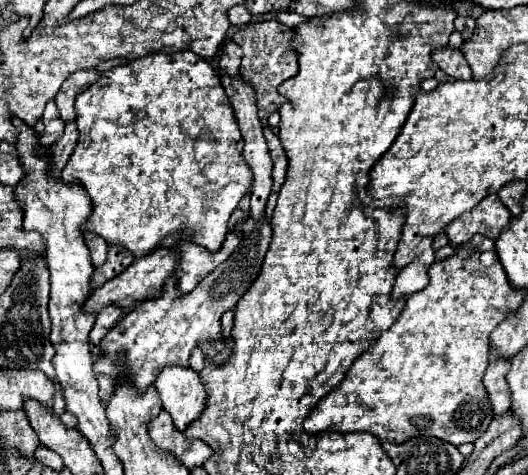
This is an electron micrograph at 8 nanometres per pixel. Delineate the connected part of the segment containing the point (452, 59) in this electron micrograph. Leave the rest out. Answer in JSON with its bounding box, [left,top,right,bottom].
[431,46,471,80]

